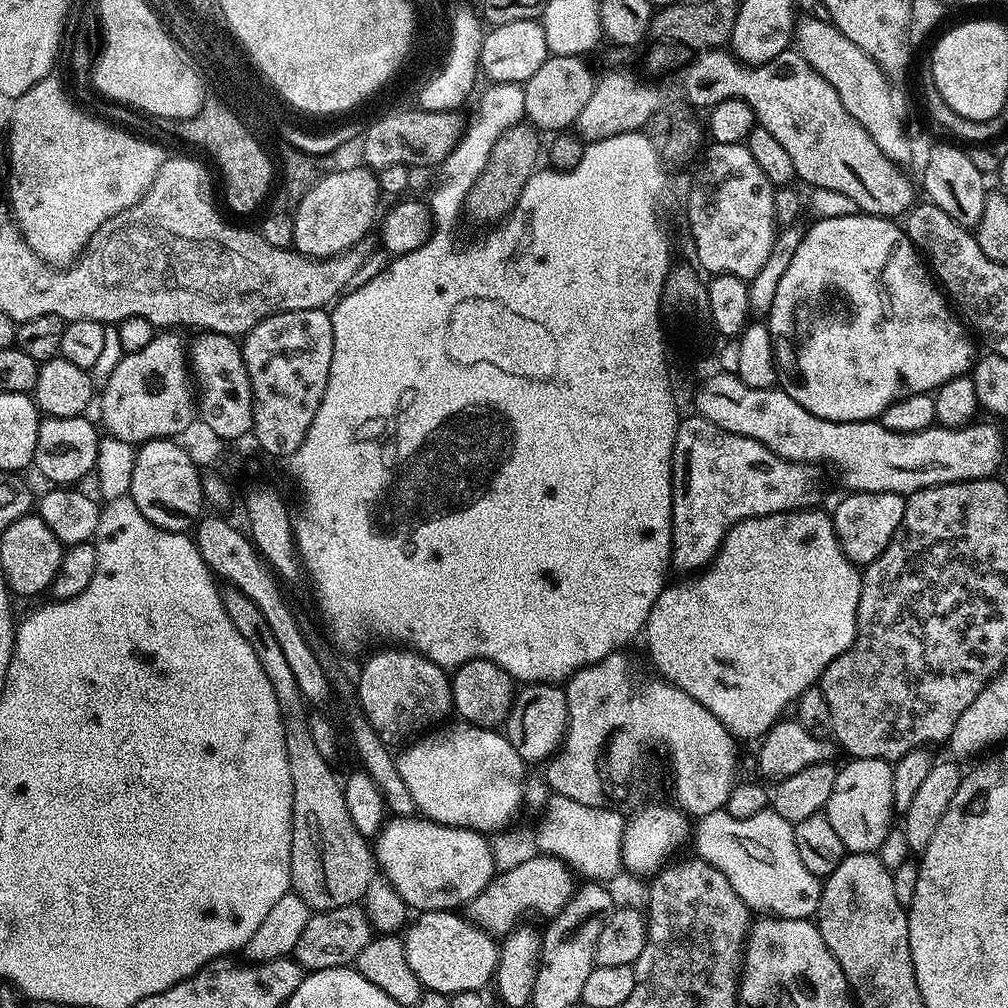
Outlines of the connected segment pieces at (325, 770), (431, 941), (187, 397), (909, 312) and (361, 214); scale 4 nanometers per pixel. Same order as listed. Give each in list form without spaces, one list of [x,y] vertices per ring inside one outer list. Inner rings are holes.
[[[224,586],[219,591],[222,610],[226,610],[226,618],[230,618],[230,622],[234,622],[234,630],[238,630],[238,634],[242,634],[246,642],[250,642],[250,650],[254,650],[266,678],[270,678],[270,690],[274,690],[274,698],[278,702],[280,717],[284,723],[286,762],[290,762],[290,782],[292,783],[291,891],[300,896],[302,902],[306,902],[306,906],[313,913],[338,910],[347,904],[363,901],[366,886],[370,886],[374,875],[374,852],[369,841],[358,830],[358,826],[354,826],[354,821],[350,819],[350,810],[346,810],[341,777],[336,777],[336,772],[332,769],[333,765],[326,758],[322,758],[314,742],[314,734],[310,734],[310,708],[302,690],[298,690],[298,681],[290,671],[286,654],[282,654],[282,646],[278,646],[278,638],[274,638],[274,630],[270,630],[270,622],[266,622],[262,610],[258,610],[258,606],[254,606],[254,602],[250,602],[250,598],[242,594],[242,590]]]
[[[452,910],[419,913],[402,933],[406,962],[424,988],[449,994],[480,992],[493,983],[498,944],[471,920],[456,915]]]
[[[172,330],[161,331],[142,350],[134,350],[120,359],[118,366],[103,381],[104,393],[99,393],[100,420],[103,431],[113,440],[121,440],[133,446],[145,444],[147,440],[180,438],[194,424],[194,396],[190,391],[190,372],[186,367],[186,344]]]
[[[857,214],[846,218],[816,220],[813,225],[812,229],[809,227],[805,231],[798,250],[794,250],[794,259],[786,269],[786,274],[782,274],[782,282],[778,282],[778,294],[774,294],[774,306],[766,317],[768,332],[772,336],[772,353],[776,356],[779,387],[788,392],[790,398],[798,402],[798,406],[810,410],[810,414],[818,418],[838,422],[876,420],[895,400],[901,400],[903,396],[913,396],[915,392],[935,393],[936,389],[942,387],[946,381],[965,375],[973,367],[978,351],[976,352],[971,338],[968,337],[969,329],[954,311],[948,296],[934,279],[929,265],[922,259],[916,245],[895,219]]]
[[[367,166],[360,168],[341,167],[330,178],[318,182],[316,191],[307,199],[295,205],[294,222],[295,251],[304,256],[337,256],[348,248],[357,247],[368,231],[373,231],[378,220],[376,203],[382,200],[382,193],[376,181],[376,172]]]

